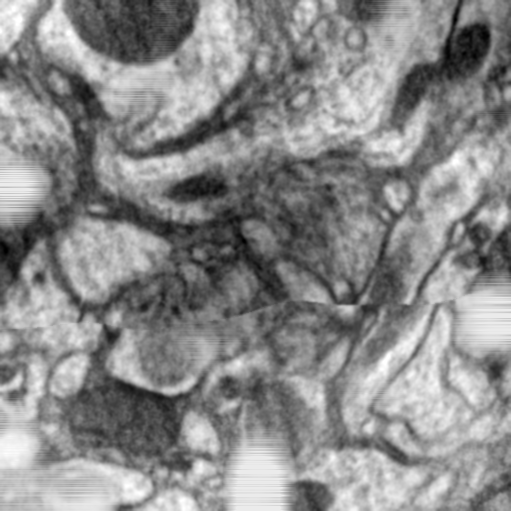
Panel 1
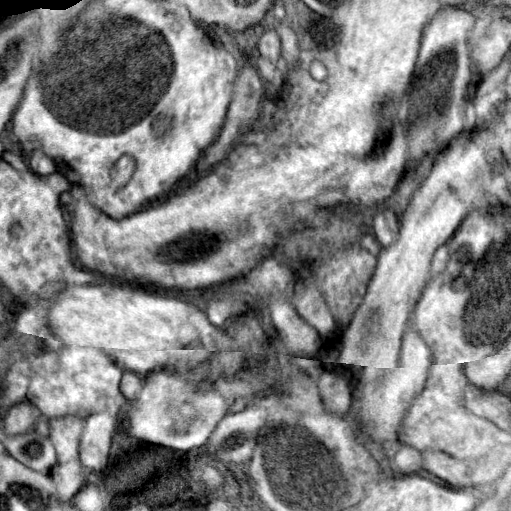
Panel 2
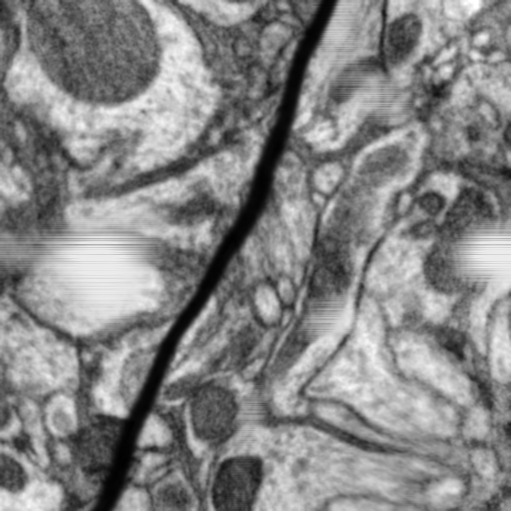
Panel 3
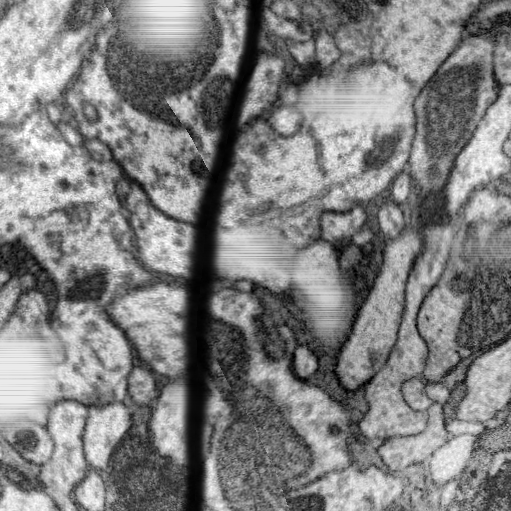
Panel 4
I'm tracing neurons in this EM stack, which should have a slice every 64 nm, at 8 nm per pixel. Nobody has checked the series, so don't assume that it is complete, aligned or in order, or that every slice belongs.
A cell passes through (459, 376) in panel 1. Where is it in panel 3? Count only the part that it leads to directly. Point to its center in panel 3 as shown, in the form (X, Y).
(444, 363)

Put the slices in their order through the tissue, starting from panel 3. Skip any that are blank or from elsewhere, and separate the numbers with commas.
3, 1, 2, 4

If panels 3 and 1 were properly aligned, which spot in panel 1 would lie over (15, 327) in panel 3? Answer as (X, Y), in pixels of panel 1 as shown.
(33, 289)

